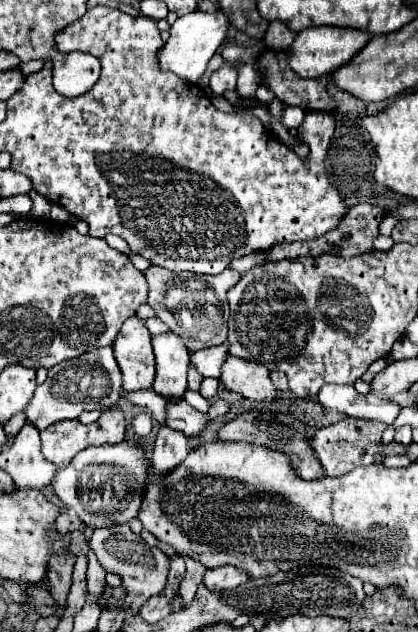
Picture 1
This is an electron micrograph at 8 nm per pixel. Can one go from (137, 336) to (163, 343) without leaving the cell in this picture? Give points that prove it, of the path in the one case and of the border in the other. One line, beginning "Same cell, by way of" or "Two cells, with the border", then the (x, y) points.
Two cells, with the border (151, 335), (151, 343), (153, 346), (156, 363), (156, 375), (153, 389)

